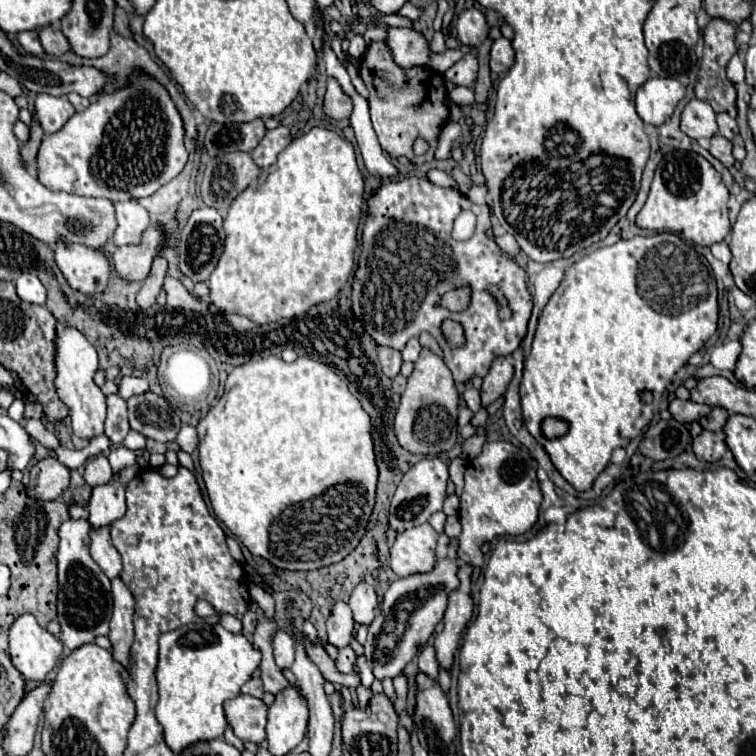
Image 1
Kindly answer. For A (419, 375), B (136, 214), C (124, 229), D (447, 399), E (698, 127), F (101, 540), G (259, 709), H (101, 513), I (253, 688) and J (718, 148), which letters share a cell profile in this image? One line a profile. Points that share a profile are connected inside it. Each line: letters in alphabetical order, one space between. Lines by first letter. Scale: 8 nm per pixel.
A D
B C
E
F
G
H
I
J

